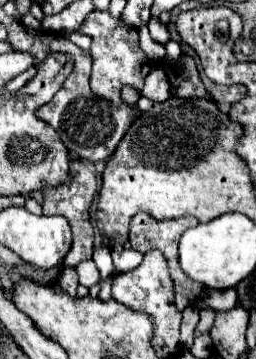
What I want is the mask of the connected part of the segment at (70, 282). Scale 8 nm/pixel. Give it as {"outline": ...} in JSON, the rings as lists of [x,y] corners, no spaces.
{"outline":[[[62,268],[62,278],[58,280],[60,288],[70,294],[70,296],[76,296],[76,288],[78,288],[78,280],[76,280],[76,272],[72,268]]]}

